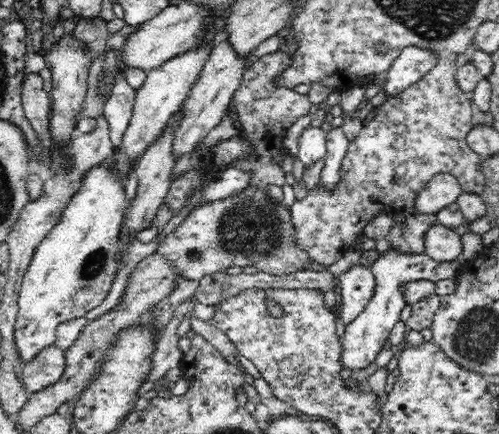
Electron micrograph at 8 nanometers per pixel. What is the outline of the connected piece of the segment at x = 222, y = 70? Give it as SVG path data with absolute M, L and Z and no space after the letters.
M227 39L213 48L177 113L178 123L173 132L173 158L180 158L183 154L192 152L197 143L201 142L211 132L211 129L221 122L221 118L228 111L235 90L241 84L243 74L248 70L246 60L247 56L239 57L237 52L233 51Z

